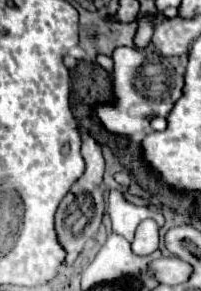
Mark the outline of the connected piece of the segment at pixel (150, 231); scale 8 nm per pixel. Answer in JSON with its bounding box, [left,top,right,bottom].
[131,220,159,256]

